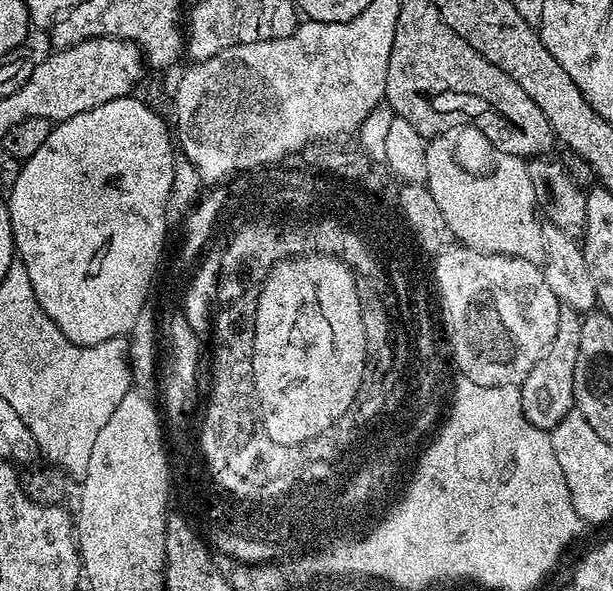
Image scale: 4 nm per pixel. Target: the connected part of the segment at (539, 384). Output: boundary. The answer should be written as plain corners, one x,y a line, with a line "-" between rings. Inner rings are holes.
560,305
557,332
553,336
553,340
541,356
541,360
537,360
537,364
533,364
529,376
525,376
522,386
519,387
523,415
529,420
529,424
533,424
538,430
550,432
567,414
572,413
575,405
573,368
577,368
577,352
581,352
582,323
583,318
580,311

